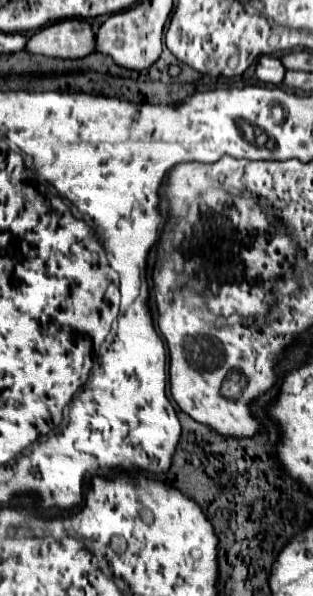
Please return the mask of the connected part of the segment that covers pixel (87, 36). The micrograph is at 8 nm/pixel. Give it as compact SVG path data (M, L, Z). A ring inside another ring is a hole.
M65 19L59 23L53 23L35 35L29 37L29 45L25 47L29 53L45 55L45 57L61 57L61 59L81 59L93 53L97 47L97 35L93 27L83 19Z

